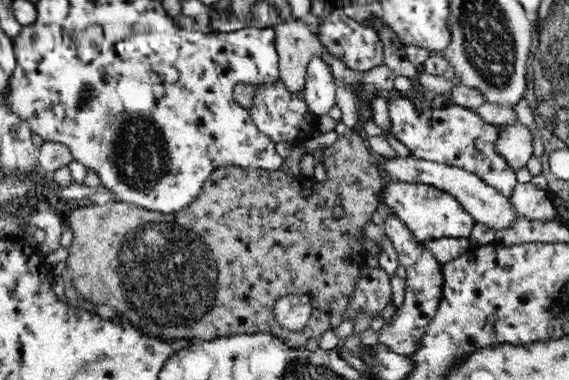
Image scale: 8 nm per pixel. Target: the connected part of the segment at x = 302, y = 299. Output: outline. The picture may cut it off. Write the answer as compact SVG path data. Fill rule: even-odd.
M287 294L273 304L273 317L284 329L301 332L308 322L310 309L310 300L307 296Z

